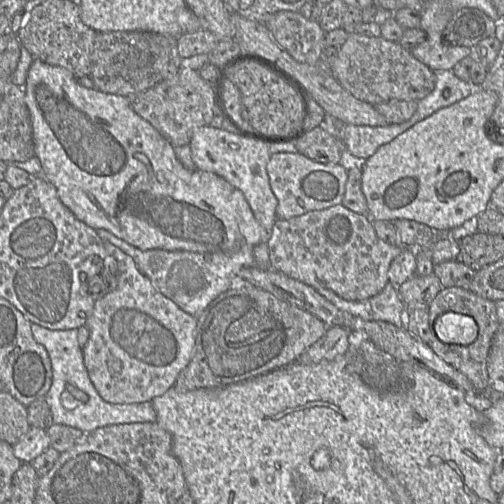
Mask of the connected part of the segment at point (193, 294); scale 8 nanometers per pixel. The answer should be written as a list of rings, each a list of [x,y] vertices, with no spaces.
[[[105,229],[95,230],[105,242],[110,242],[130,256],[138,269],[167,298],[186,313],[198,317],[219,295],[230,289],[231,280],[244,268],[254,267],[254,247],[244,245],[234,254],[221,252],[198,253],[167,251],[162,249],[140,250]]]

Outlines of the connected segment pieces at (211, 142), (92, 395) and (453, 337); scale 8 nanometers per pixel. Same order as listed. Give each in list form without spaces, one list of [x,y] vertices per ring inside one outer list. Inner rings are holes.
[[[207,125],[194,131],[189,146],[196,169],[214,173],[240,190],[256,220],[270,233],[277,220],[278,201],[270,187],[266,170],[271,157],[269,144]]]
[[[31,323],[31,331],[34,339],[45,347],[51,361],[52,384],[44,399],[51,409],[54,424],[76,428],[83,433],[91,433],[96,429],[110,425],[156,422],[157,415],[151,401],[111,404],[101,398],[84,365],[77,329],[52,330]],[[65,392],[79,401],[75,408],[63,407],[62,396]]]
[[[444,312],[432,320],[434,334],[445,343],[467,346],[478,336],[478,326],[469,316],[456,312]]]

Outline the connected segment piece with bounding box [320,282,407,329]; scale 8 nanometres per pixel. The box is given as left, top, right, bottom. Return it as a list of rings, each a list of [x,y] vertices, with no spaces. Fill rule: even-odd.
[[[388,282],[373,297],[362,301],[350,301],[341,298],[332,290],[320,290],[320,295],[338,309],[367,321],[385,321],[398,328],[407,329],[407,306],[397,292],[399,285]]]

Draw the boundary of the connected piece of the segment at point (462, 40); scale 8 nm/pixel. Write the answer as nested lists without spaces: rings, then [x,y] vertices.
[[[463,8],[454,12],[443,30],[445,44],[474,47],[479,41],[495,36],[496,23],[477,8]]]

